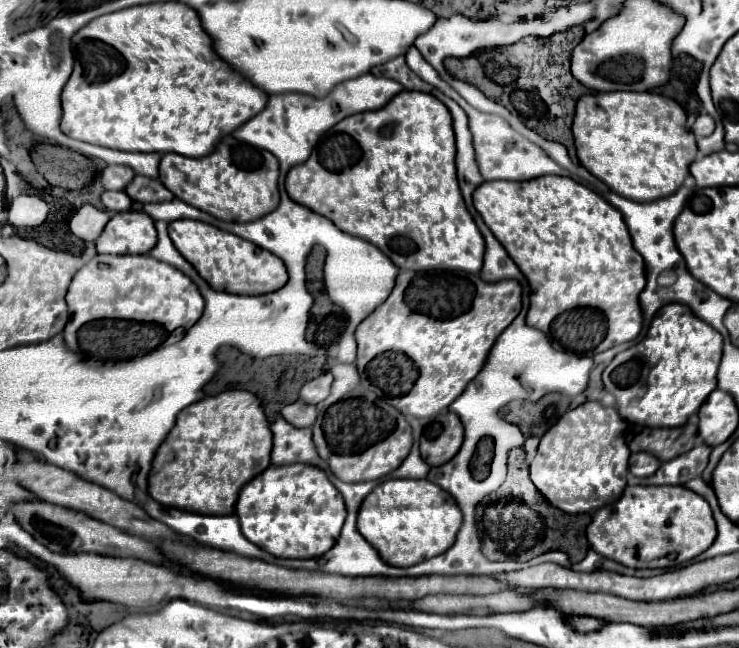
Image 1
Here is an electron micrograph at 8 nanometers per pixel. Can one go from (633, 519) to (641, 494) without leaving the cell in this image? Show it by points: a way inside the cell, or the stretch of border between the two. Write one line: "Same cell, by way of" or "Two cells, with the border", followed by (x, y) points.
Same cell, by way of (645, 512), (648, 500)

